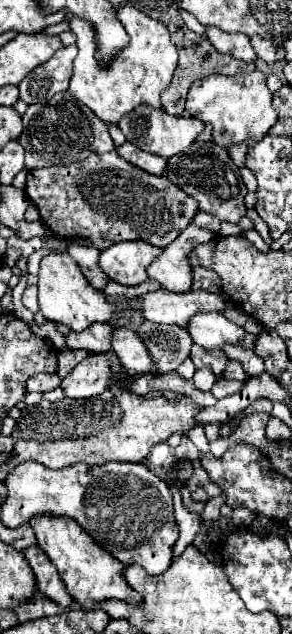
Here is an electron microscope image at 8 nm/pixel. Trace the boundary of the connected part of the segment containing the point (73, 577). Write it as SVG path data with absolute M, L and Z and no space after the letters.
M42 515L42 517L34 517L34 521L30 521L30 525L36 533L38 545L50 557L50 561L56 565L60 579L66 585L66 591L80 605L82 611L90 611L106 599L118 599L118 601L126 601L132 605L136 603L136 601L128 599L128 595L132 595L132 589L130 589L130 585L126 585L126 579L124 579L126 563L120 563L116 557L112 557L110 553L100 549L78 523L74 523L68 517Z

